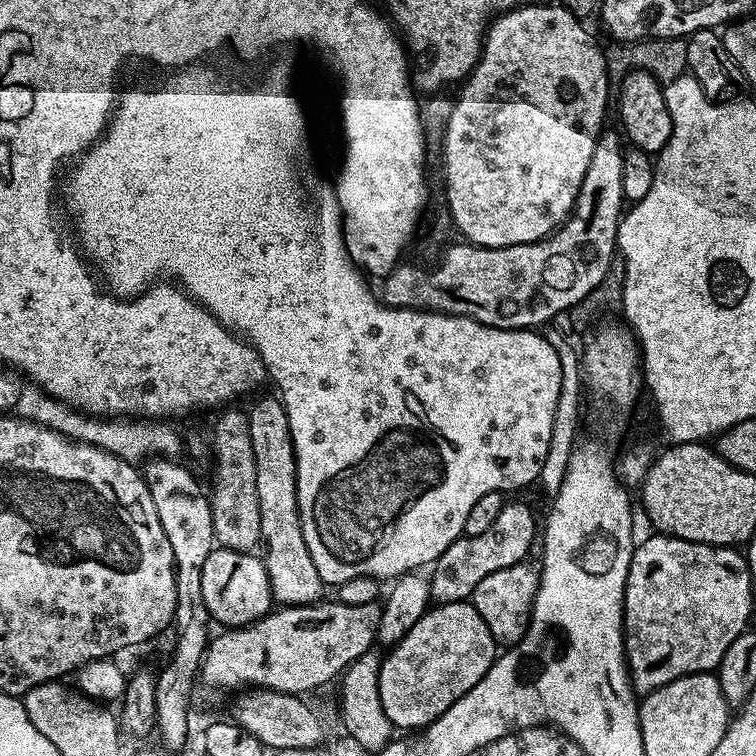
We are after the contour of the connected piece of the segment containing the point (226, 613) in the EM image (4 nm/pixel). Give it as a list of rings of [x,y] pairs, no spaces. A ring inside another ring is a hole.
[[[217,547],[206,558],[205,565],[201,567],[202,580],[202,604],[208,609],[209,617],[220,624],[228,624],[229,629],[243,628],[249,624],[256,623],[262,616],[268,615],[273,607],[271,588],[268,585],[267,572],[264,569],[263,559],[256,554],[244,552],[232,552],[228,548]]]

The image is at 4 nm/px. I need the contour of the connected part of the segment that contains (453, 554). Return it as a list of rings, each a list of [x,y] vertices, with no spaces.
[[[505,503],[498,522],[486,534],[477,536],[463,535],[453,542],[436,560],[430,575],[430,596],[437,605],[453,604],[459,600],[467,601],[472,592],[486,578],[486,574],[494,574],[494,570],[502,570],[506,566],[514,566],[525,559],[524,556],[532,548],[532,539],[538,536],[538,524],[532,512],[524,504]]]

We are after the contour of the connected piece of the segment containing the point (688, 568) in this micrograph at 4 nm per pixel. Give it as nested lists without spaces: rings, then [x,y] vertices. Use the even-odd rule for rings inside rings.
[[[652,534],[649,540],[644,540],[635,545],[632,550],[632,561],[628,567],[628,577],[624,587],[624,651],[629,661],[636,660],[636,688],[640,694],[657,692],[662,686],[674,682],[683,676],[695,676],[697,674],[708,674],[719,669],[720,660],[730,650],[732,643],[743,634],[749,627],[748,615],[752,612],[752,580],[753,573],[748,570],[747,559],[740,556],[735,547],[717,546],[694,540],[683,540],[677,536],[665,536],[663,534]]]

